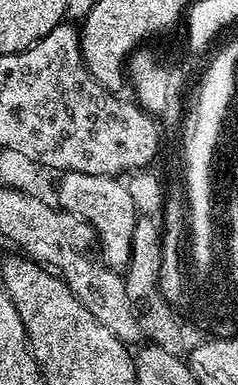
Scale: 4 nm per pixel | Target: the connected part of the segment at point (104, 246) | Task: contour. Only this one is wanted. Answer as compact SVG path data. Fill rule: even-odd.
M66 171L58 179L61 180L57 183L56 202L60 210L72 211L74 215L86 220L92 234L97 234L97 239L101 242L101 262L112 271L124 272L129 264L129 251L132 249L132 231L139 216L126 184L120 178L111 175L92 175L74 171Z

